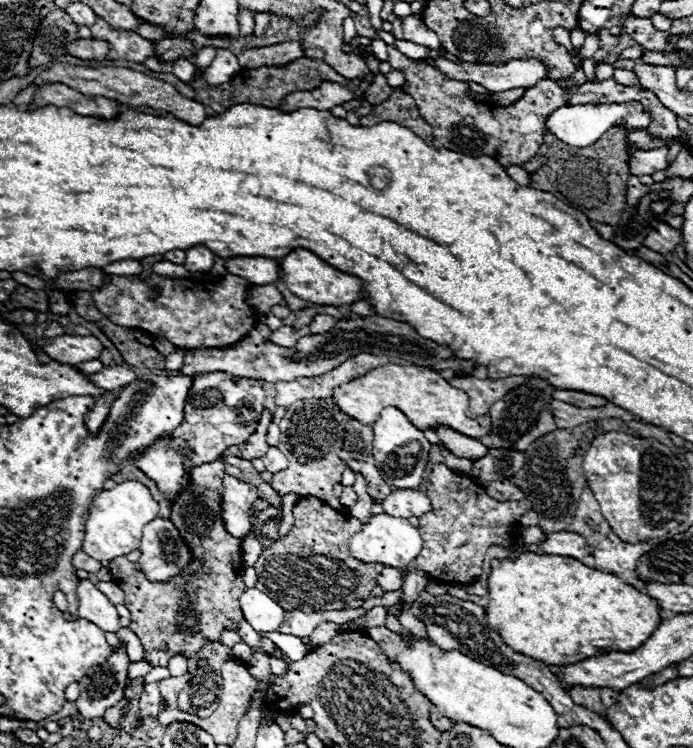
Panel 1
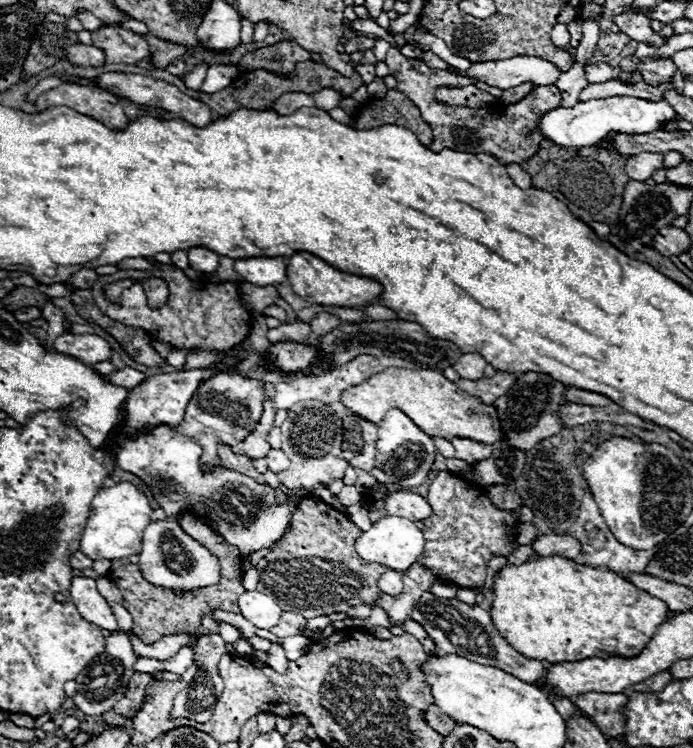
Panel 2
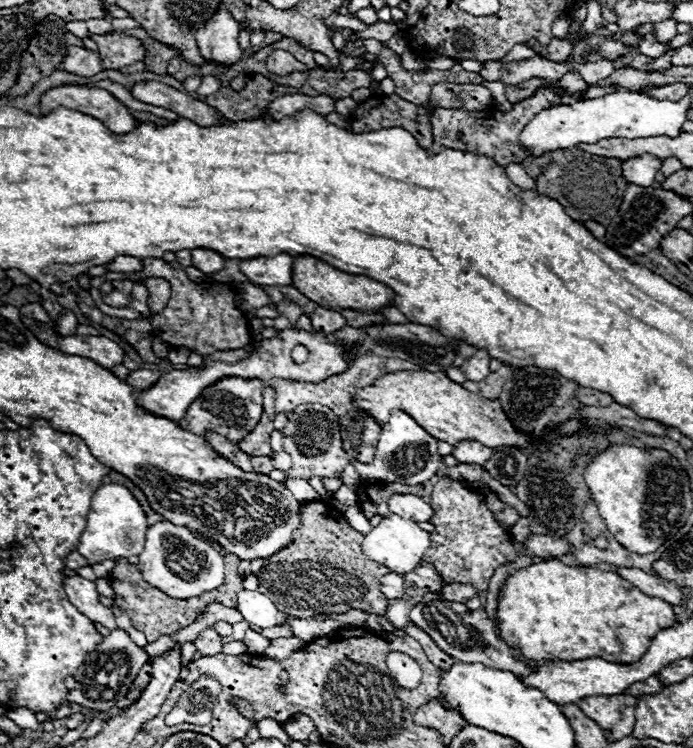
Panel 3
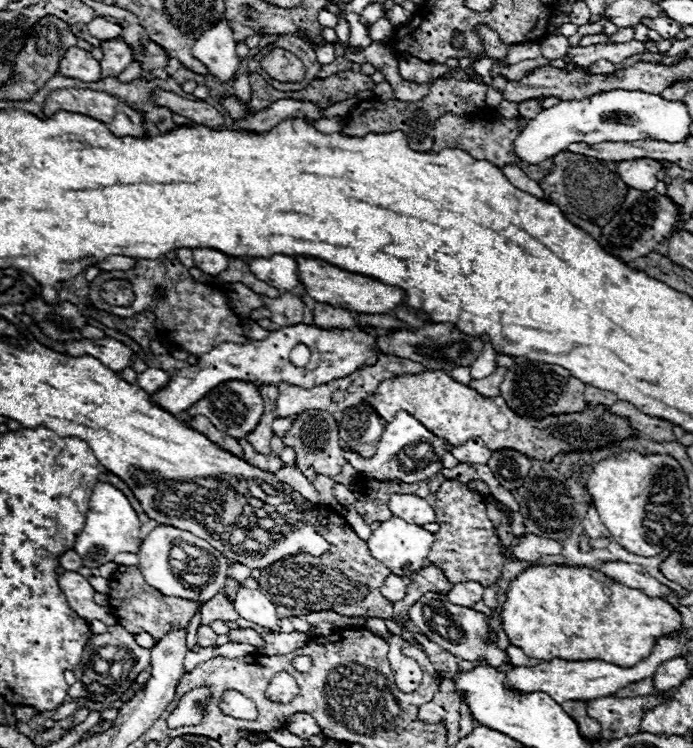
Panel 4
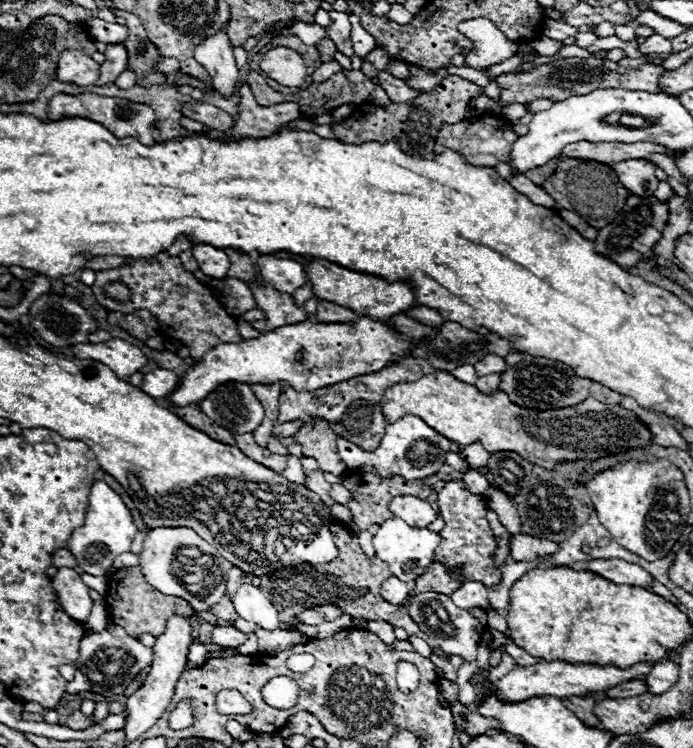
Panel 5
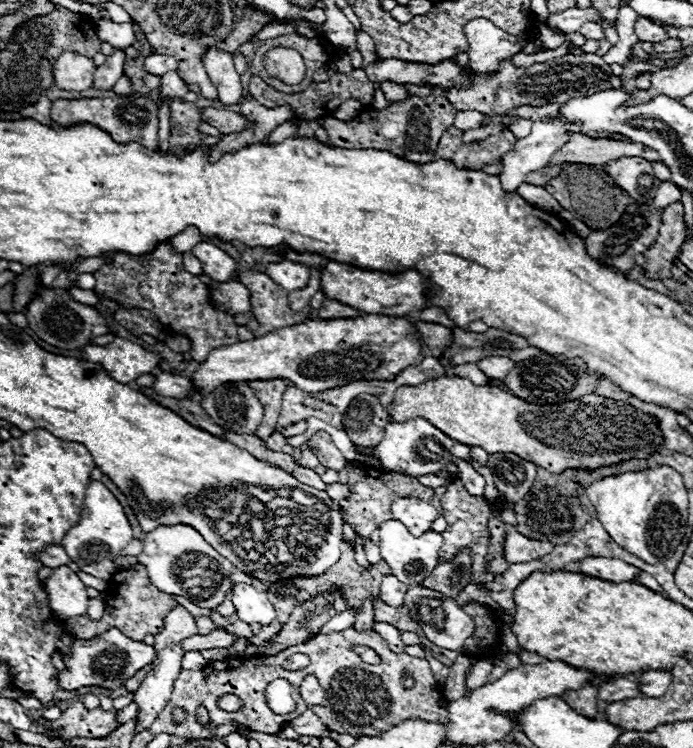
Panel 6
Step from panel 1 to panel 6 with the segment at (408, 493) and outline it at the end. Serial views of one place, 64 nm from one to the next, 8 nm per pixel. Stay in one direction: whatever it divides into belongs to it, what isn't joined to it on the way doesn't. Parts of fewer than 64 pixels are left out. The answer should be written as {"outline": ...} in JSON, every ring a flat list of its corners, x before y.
{"outline":[[398,498,398,500,394,500,390,510,392,510,394,518,398,518,402,524,406,524,406,528,414,536,428,532,432,522,438,516,438,510,432,504,428,504,426,500,418,500,418,498]]}

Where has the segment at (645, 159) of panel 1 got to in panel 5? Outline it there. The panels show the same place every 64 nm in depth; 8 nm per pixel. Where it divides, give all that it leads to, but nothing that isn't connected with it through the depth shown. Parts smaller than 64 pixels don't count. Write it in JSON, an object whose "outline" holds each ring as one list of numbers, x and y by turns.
{"outline":[[644,158,622,160,622,162,614,162,612,168,618,174,624,188,628,188,632,194,650,196,658,186,658,178,654,176,656,164,652,164,650,160]]}

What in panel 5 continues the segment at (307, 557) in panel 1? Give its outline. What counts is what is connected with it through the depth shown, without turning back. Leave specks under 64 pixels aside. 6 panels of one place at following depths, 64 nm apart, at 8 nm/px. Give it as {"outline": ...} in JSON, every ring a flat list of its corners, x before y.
{"outline":[[336,522,334,526,330,526,330,532,334,532,334,542,338,544,338,556,330,564,318,564,318,568,306,568,306,564,300,564,298,568,280,568,270,576,262,576,260,588,262,592,266,592,266,598,276,606,280,622,288,624,292,616,318,604,338,604,342,612,350,614,352,618,384,620,392,626,404,628,408,634,426,638,422,632,418,632,418,626,408,616,406,608,382,600,380,588,382,580,392,576,390,568,378,558,368,558,358,538,342,524]]}

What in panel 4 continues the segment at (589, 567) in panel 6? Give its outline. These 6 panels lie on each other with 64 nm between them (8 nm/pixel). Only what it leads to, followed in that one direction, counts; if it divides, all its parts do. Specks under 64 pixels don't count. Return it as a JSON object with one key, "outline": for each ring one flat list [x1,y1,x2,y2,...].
{"outline":[[604,562,602,566,598,566,600,572,604,572,606,576,612,576,614,580,618,580,620,584,626,584,630,588,640,588,642,592,646,592,648,596,654,598,668,598,674,592,670,588,666,588,664,584,660,584,656,578,652,578,644,568,640,568,638,564,626,564,626,562]]}

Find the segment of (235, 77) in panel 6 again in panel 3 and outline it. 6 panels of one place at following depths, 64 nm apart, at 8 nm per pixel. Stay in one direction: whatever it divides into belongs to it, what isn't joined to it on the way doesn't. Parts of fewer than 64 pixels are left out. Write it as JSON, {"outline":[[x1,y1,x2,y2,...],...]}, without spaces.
{"outline":[[220,4,218,12,214,12,214,16,210,16,210,20,200,28,196,44,206,60,230,66,242,56,242,50,238,46,238,34,240,24]]}

